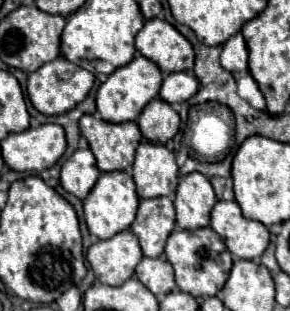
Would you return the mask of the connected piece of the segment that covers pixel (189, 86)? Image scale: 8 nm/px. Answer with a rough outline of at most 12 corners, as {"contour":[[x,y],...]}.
{"contour":[[189,71],[165,77],[159,97],[171,105],[189,101],[199,89]]}

